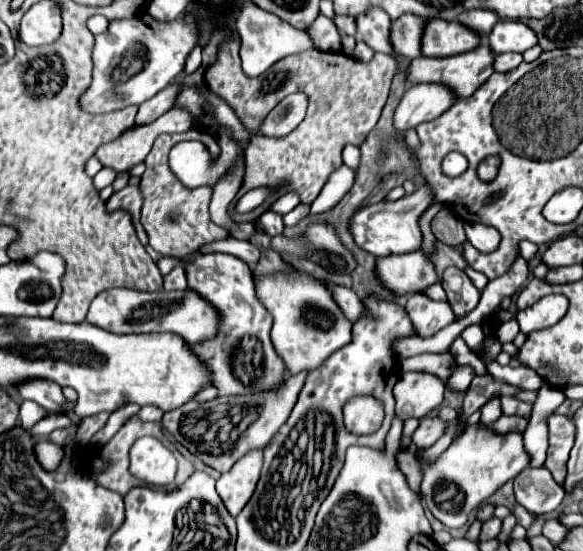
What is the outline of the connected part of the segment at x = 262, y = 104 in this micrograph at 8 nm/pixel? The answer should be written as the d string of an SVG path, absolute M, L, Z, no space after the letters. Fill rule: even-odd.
M230 38L224 46L220 46L218 60L204 74L206 84L210 92L222 98L236 112L242 124L258 124L258 132L252 134L246 148L244 184L230 204L230 217L236 222L254 222L288 191L298 192L304 204L312 204L328 176L342 164L342 148L346 144L360 146L368 132L376 126L394 74L396 60L388 54L376 52L372 62L364 64L340 52L324 54L320 50L306 50L278 60L260 78L250 78L240 68L238 38ZM294 92L304 92L310 96L308 114L302 120L302 126L294 128L282 138L262 136L260 126L268 112ZM254 188L274 188L276 192L248 214L238 214L232 210L237 199Z

